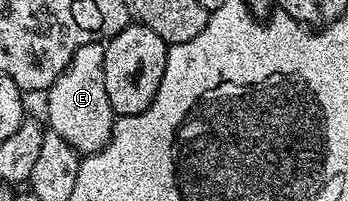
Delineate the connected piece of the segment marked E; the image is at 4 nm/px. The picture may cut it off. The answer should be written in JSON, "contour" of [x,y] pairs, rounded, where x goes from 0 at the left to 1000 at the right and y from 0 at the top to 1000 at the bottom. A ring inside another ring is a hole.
{"contour":[[[296,209],[244,219],[221,239],[193,343],[170,363],[164,398],[129,468],[135,488],[129,607],[144,662],[175,677],[175,697],[195,706],[239,776],[276,766],[316,697],[336,582],[330,547],[313,517],[313,473],[302,463],[296,239]]]}

